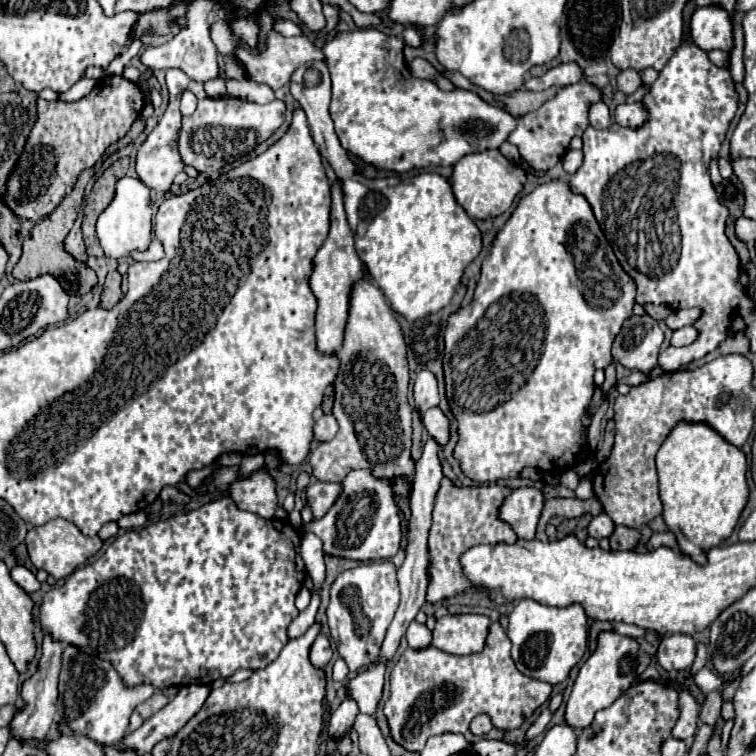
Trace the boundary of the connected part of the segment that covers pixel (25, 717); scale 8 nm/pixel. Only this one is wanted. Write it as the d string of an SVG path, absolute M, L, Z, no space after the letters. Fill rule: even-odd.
M44 636L42 642L42 656L38 662L38 670L32 678L28 678L22 688L20 688L20 696L24 700L24 708L14 716L10 730L12 736L20 738L20 740L38 740L44 738L54 722L54 714L56 714L56 698L58 698L58 674L60 674L60 664L62 664L62 652L64 652L64 644L52 640L50 636Z

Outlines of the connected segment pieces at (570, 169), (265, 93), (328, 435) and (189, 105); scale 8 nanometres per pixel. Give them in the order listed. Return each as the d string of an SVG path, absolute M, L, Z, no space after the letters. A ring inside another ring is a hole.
M568 150L566 156L562 158L562 164L568 174L574 174L582 164L582 150Z
M230 78L230 80L226 80L226 88L228 88L228 96L242 98L242 100L256 102L256 104L266 104L266 102L272 102L276 98L272 88L268 88L266 84L252 82L252 80Z
M324 414L324 416L318 418L316 424L314 424L314 438L316 438L318 442L332 440L332 438L336 436L336 432L338 432L338 422L334 420L332 414L328 414L328 416Z
M184 92L182 94L182 102L180 102L180 110L184 116L190 116L196 110L196 96L192 92Z

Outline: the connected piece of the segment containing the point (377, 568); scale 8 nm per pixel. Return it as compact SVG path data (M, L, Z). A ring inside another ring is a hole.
M388 560L360 564L342 572L330 586L330 604L326 608L328 628L338 656L348 664L350 672L368 666L376 660L384 640L384 632L396 614L400 604L400 588L396 578L396 566Z

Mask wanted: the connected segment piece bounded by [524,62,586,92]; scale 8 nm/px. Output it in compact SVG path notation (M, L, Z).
M568 62L568 64L560 64L560 66L552 68L552 70L548 70L542 78L528 78L524 88L534 90L534 92L542 92L542 90L548 90L550 86L564 88L564 86L584 82L584 80L586 80L584 70L578 64Z

